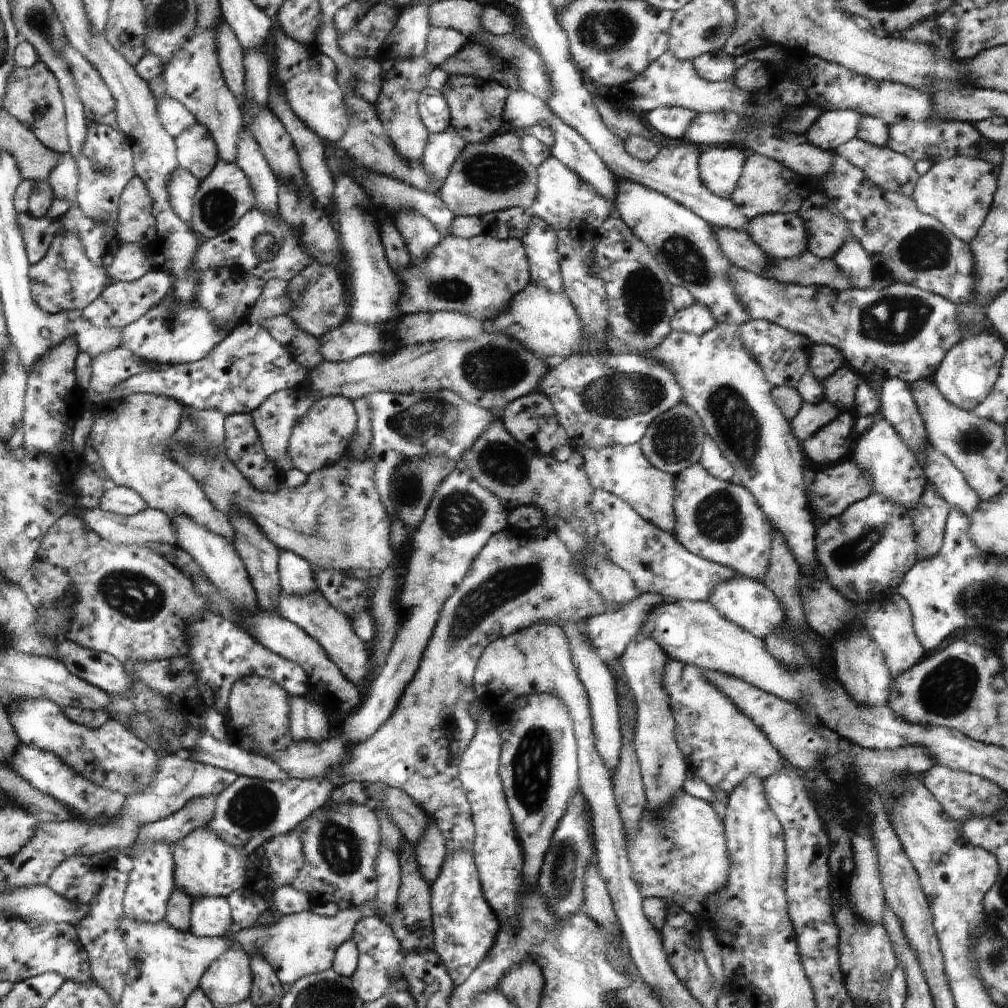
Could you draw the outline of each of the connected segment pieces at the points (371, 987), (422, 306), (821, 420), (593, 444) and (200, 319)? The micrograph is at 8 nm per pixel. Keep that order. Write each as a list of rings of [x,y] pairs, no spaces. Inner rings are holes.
[[[369,916],[362,918],[354,928],[352,939],[358,950],[356,971],[351,975],[350,982],[354,992],[364,1004],[386,996],[392,990],[392,980],[398,972],[398,964],[404,958],[404,950],[394,936],[394,932],[381,917]]]
[[[486,233],[470,239],[453,235],[445,236],[424,264],[414,264],[412,260],[406,272],[400,272],[397,276],[401,280],[403,290],[399,303],[402,315],[450,311],[466,312],[482,320],[494,318],[508,311],[514,298],[525,291],[532,282],[524,241],[518,238],[497,240],[496,237]]]
[[[827,399],[818,404],[803,402],[801,411],[795,419],[789,420],[793,428],[793,436],[797,441],[804,444],[810,437],[814,437],[822,428],[825,428],[840,414],[834,405]]]
[[[583,353],[562,359],[553,365],[553,370],[543,381],[544,394],[553,405],[556,417],[564,432],[568,434],[572,448],[610,448],[616,445],[630,445],[640,443],[650,424],[676,408],[684,402],[685,390],[677,380],[677,374],[668,364],[654,360],[654,356],[640,356],[640,354],[608,354],[607,356],[592,356]]]
[[[164,300],[134,324],[122,328],[122,347],[128,348],[136,358],[142,358],[144,362],[148,360],[153,367],[168,367],[201,360],[230,334],[230,330],[232,328],[216,326],[212,314],[204,312],[204,308],[198,310],[196,306]]]

